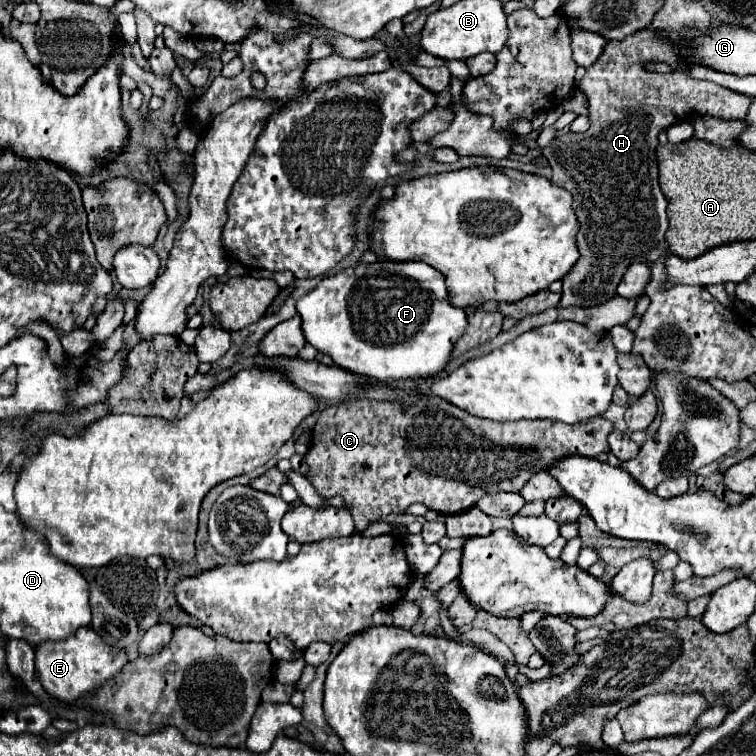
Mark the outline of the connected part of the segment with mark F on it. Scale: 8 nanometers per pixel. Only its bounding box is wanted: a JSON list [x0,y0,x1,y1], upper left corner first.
[295,261,465,381]

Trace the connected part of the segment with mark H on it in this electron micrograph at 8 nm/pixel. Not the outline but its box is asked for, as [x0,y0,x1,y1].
[543,29,751,307]

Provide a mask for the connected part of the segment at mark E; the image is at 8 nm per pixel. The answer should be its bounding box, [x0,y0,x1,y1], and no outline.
[35,627,127,703]

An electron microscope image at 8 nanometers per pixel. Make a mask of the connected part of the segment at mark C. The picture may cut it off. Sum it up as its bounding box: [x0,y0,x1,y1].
[305,395,613,531]

